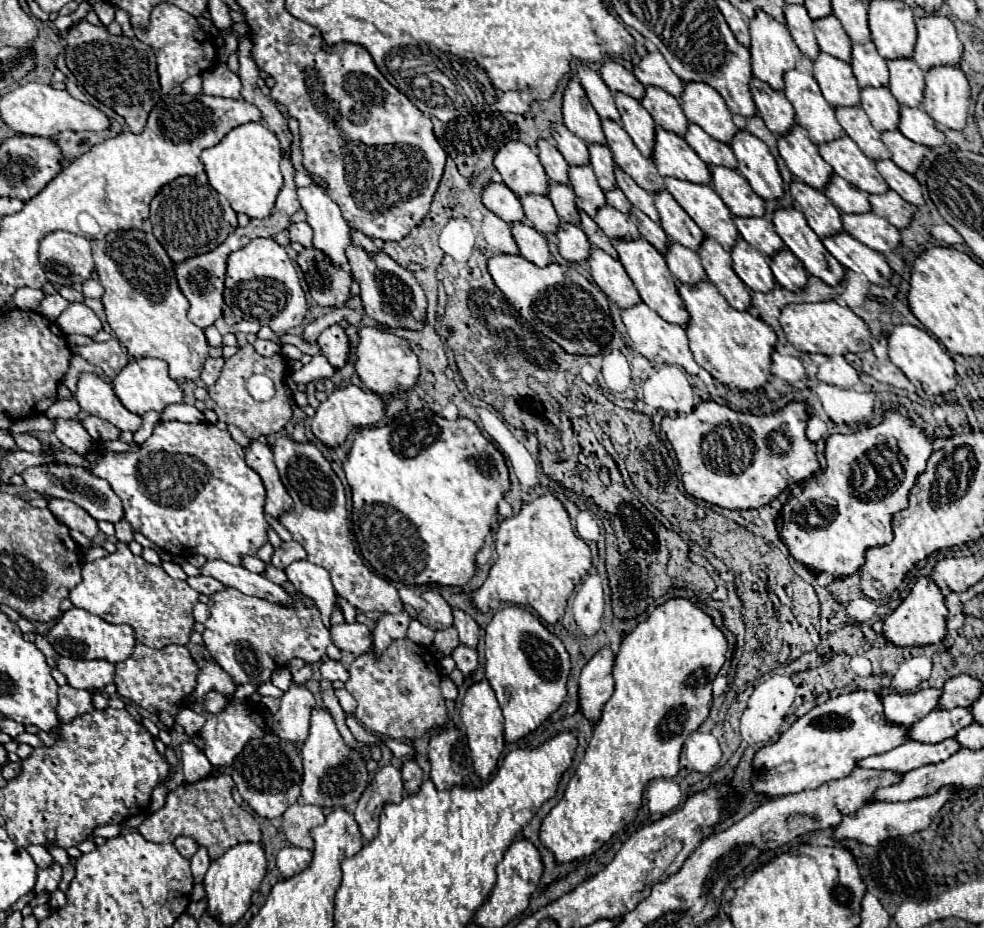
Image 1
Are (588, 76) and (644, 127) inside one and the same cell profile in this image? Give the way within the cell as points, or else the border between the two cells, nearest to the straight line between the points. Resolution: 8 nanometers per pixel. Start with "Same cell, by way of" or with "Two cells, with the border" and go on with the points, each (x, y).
Two cells, with the border (613, 92), (613, 98), (616, 107), (620, 112), (621, 122)

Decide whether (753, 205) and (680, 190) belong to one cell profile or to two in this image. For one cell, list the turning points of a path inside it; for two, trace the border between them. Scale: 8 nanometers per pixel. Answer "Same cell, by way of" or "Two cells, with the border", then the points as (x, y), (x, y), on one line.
Two cells, with the border (710, 184), (728, 206), (733, 216)

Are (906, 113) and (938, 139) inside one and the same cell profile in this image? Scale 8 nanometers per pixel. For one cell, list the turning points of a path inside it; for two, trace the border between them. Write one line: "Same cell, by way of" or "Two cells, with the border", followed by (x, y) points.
Same cell, by way of (916, 124)

